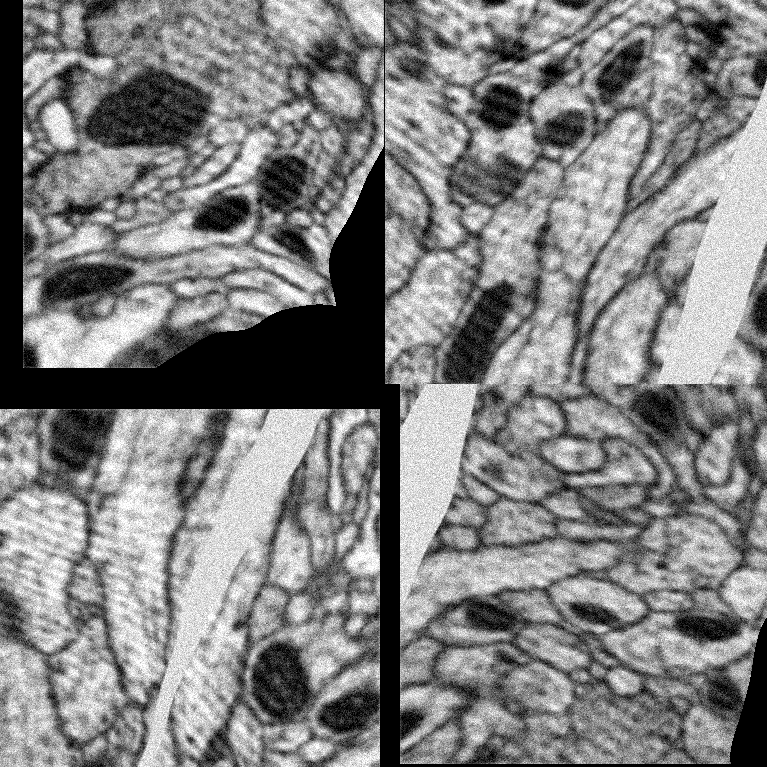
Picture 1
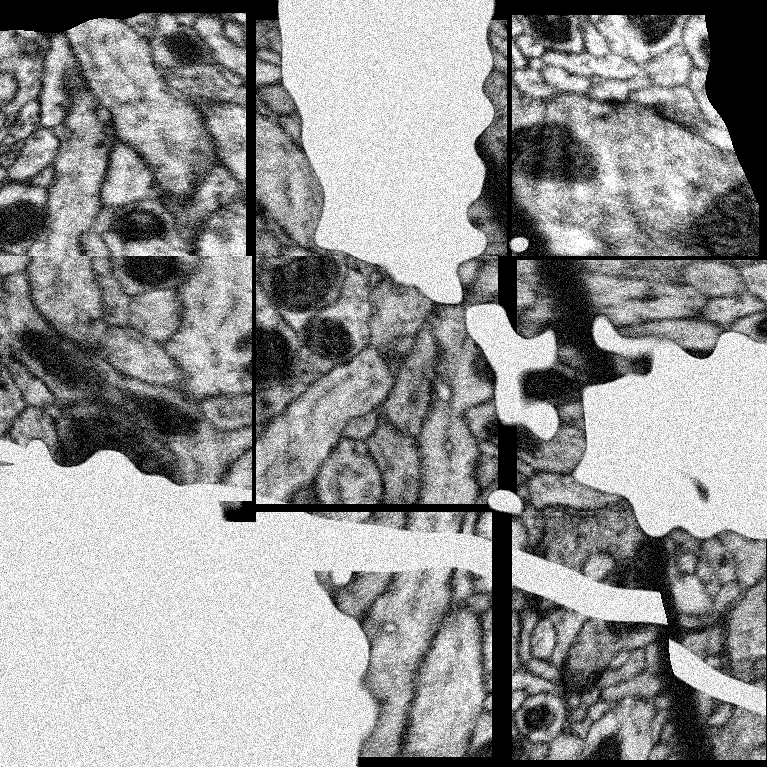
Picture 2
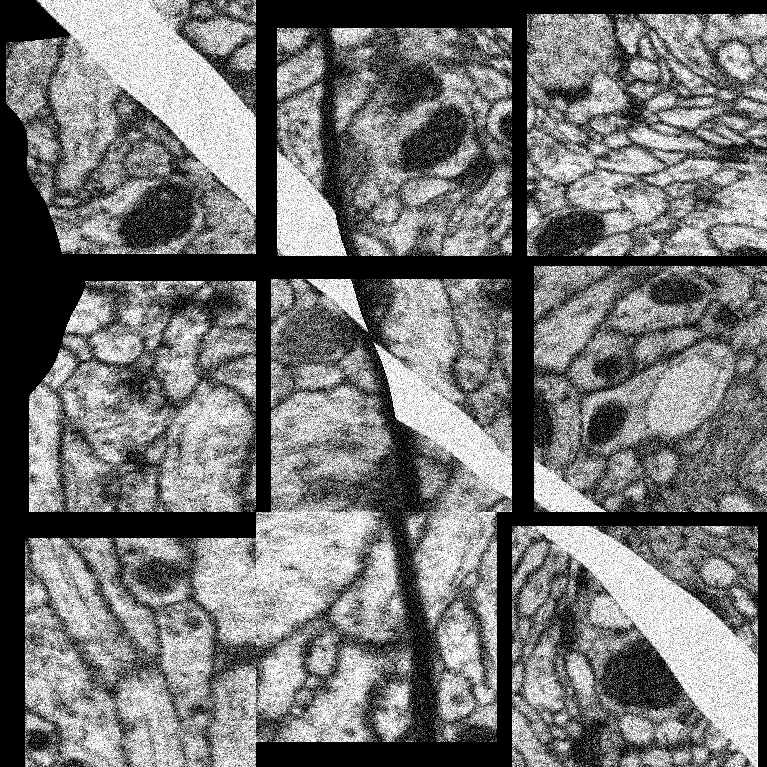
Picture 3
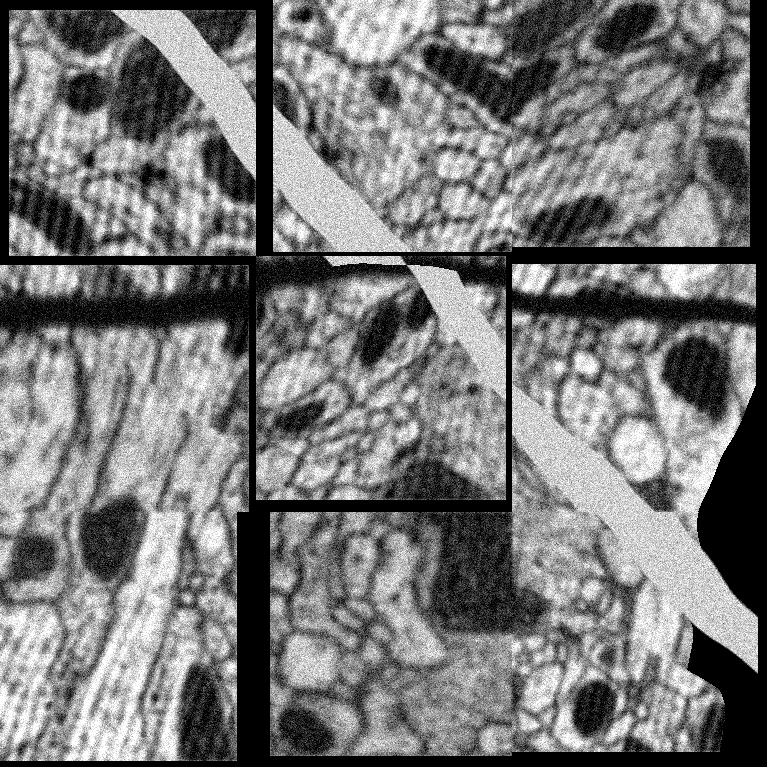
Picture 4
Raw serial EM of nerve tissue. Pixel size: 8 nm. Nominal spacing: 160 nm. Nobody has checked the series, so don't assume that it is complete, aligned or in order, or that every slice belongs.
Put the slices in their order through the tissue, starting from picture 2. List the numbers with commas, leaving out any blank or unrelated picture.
2, 3, 1, 4

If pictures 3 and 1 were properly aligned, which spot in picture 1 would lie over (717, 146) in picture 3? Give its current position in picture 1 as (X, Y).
(626, 473)

